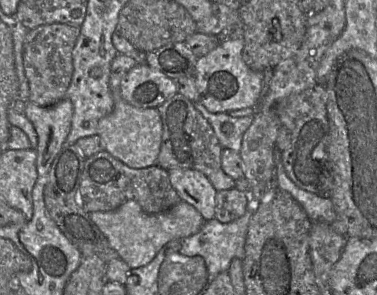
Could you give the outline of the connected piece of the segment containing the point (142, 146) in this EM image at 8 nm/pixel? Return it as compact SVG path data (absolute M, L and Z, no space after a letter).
M117 54L113 59L109 86L114 106L108 115L98 121L97 131L108 153L131 168L144 168L157 164L162 142L163 124L157 108L134 107L121 96L121 81L136 64L134 58L125 54Z

